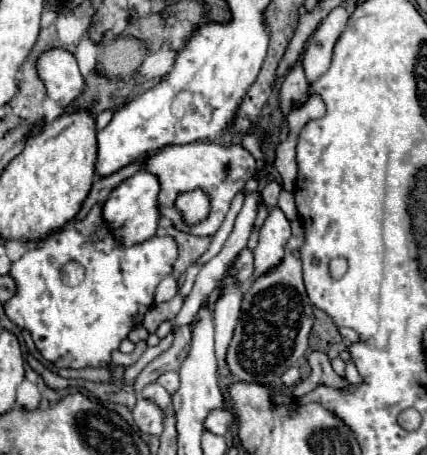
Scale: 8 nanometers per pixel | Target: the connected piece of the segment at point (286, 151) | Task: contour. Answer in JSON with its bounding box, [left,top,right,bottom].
[273,137,297,191]

